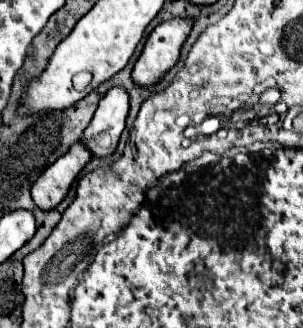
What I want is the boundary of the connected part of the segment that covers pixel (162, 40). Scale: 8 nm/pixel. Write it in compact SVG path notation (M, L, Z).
M177 17L157 25L143 47L141 57L133 67L133 79L139 85L157 83L179 59L183 41L193 27L193 19Z

